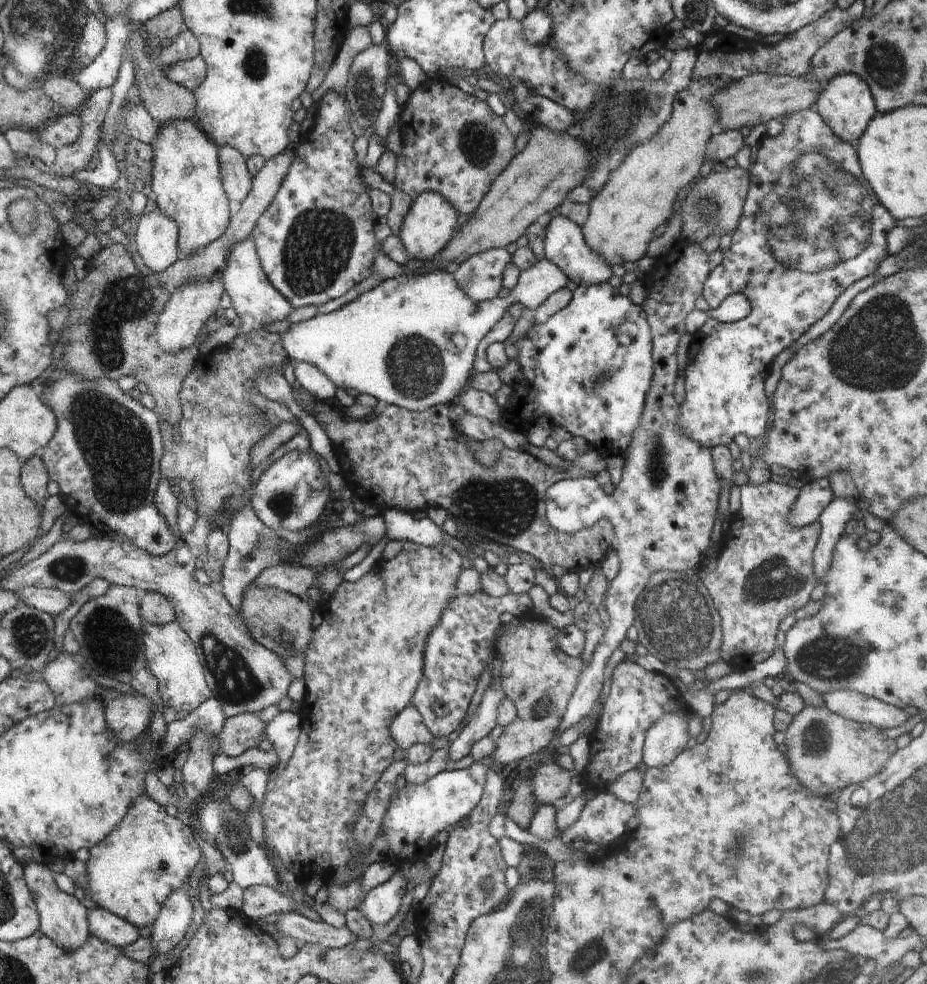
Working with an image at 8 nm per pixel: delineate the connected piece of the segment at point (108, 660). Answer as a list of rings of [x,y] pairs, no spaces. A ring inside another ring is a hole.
[[[110,585],[102,596],[82,605],[72,618],[69,629],[74,634],[83,654],[98,673],[112,680],[130,684],[140,695],[150,699],[155,709],[164,710],[159,682],[149,669],[145,657],[144,620],[139,608],[141,590],[126,585]]]

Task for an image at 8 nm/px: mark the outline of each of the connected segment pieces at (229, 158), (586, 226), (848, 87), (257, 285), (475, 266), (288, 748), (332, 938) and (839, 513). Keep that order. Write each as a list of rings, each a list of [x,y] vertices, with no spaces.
[[[230,145],[222,146],[220,153],[226,194],[229,194],[230,202],[238,206],[251,189],[252,178],[247,167],[247,159]]]
[[[713,77],[711,82],[705,79],[691,79],[690,84],[678,93],[678,102],[673,102],[674,118],[662,125],[658,134],[654,133],[649,142],[630,150],[612,176],[601,186],[589,202],[589,215],[581,226],[586,244],[593,253],[600,255],[610,267],[614,264],[636,262],[646,254],[646,248],[656,232],[656,228],[672,216],[672,206],[678,190],[682,190],[690,180],[694,180],[704,164],[704,150],[707,150],[712,138],[712,126],[716,122],[716,109],[711,98],[728,84],[725,78]]]
[[[852,73],[832,77],[823,86],[822,92],[814,102],[814,108],[824,119],[824,122],[833,130],[833,133],[854,148],[856,148],[859,138],[866,130],[870,119],[878,114],[868,83],[857,74]]]
[[[251,235],[231,246],[222,280],[226,287],[226,294],[230,296],[232,306],[237,312],[235,324],[239,334],[262,329],[263,326],[275,320],[283,320],[293,308],[289,299],[276,289],[263,270],[256,242],[253,241]]]
[[[504,247],[472,255],[453,272],[454,280],[475,303],[496,297],[502,286],[504,267],[511,255]]]
[[[280,711],[269,723],[265,724],[265,736],[272,742],[273,749],[279,758],[276,771],[283,769],[289,758],[296,752],[300,734],[300,713],[295,711]]]
[[[295,912],[284,913],[275,925],[279,930],[279,936],[282,934],[292,936],[299,945],[312,943],[324,945],[331,949],[339,949],[358,940],[357,936],[347,926],[334,928],[322,919],[313,921]]]
[[[835,497],[826,508],[823,508],[817,518],[821,524],[821,531],[813,550],[813,567],[816,579],[819,581],[830,566],[836,543],[845,534],[846,524],[858,509],[857,503]]]

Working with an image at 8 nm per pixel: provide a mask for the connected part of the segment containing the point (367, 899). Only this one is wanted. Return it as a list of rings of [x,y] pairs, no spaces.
[[[396,871],[384,884],[365,894],[358,909],[371,924],[388,924],[398,914],[404,892],[406,880]]]

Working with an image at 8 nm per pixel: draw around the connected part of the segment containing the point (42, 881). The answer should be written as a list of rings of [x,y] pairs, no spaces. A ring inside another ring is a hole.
[[[36,857],[26,865],[26,882],[30,882],[30,890],[34,890],[37,898],[37,905],[41,912],[41,930],[49,939],[53,939],[59,947],[65,951],[75,951],[81,949],[90,936],[89,924],[87,921],[86,902],[82,902],[82,898],[76,898],[69,895],[66,890],[62,890],[62,886],[57,886],[54,881],[55,873],[52,872],[47,862]]]

